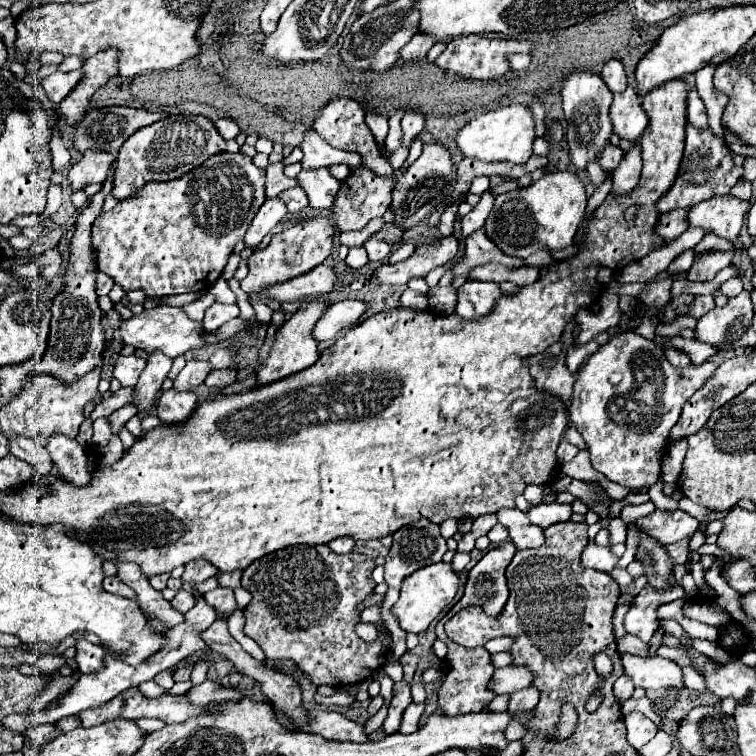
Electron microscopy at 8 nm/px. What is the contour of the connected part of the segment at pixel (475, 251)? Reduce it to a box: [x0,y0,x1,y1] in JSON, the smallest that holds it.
[452,228,522,274]

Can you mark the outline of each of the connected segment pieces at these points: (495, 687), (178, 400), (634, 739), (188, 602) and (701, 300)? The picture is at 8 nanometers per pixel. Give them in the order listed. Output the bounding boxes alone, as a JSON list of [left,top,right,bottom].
[[488,666,530,694],[156,390,198,424],[624,712,658,750],[170,590,196,614],[688,296,714,318]]

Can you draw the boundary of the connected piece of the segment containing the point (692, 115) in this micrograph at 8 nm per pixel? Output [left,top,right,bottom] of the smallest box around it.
[687,88,708,128]

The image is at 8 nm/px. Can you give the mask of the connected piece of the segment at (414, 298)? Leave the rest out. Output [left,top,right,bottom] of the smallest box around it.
[400,288,428,310]

